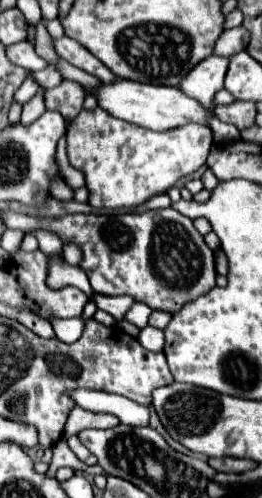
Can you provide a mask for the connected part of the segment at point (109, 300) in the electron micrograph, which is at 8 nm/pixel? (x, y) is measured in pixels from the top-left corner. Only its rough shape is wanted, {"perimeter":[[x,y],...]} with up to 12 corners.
{"perimeter":[[96,294],[96,306],[116,322],[134,304],[130,296]]}

